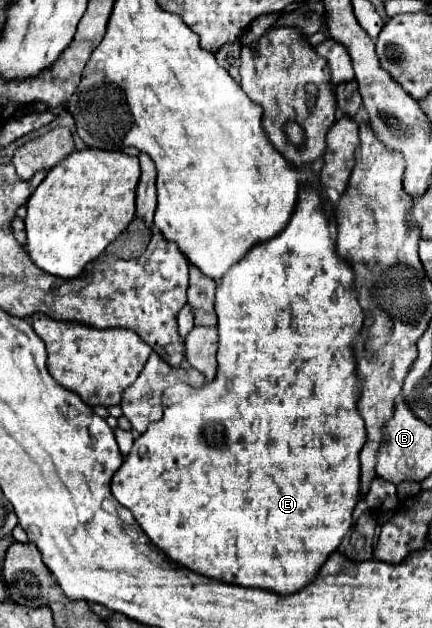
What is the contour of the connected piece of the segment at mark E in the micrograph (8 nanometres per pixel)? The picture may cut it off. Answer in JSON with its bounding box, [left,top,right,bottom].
[112,189,366,595]

